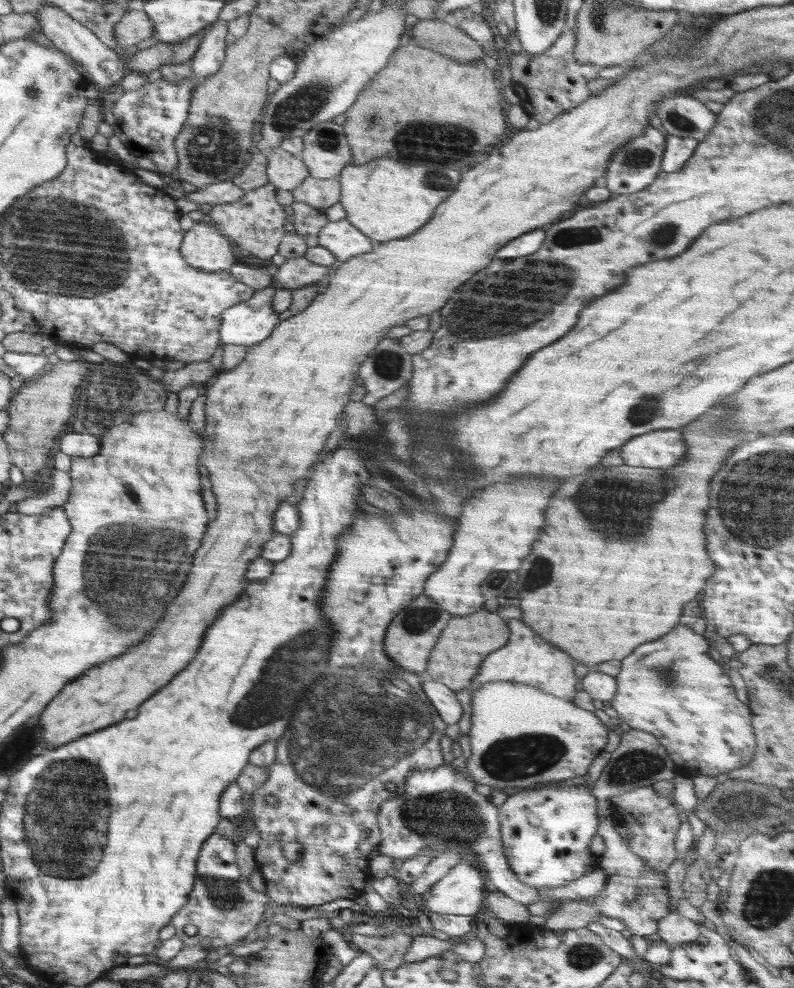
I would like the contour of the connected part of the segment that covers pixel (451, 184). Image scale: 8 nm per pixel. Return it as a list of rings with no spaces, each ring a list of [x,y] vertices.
[[[376,158],[358,166],[349,163],[339,174],[338,181],[341,188],[339,203],[344,207],[346,219],[368,238],[380,243],[409,237],[422,228],[432,218],[436,206],[454,192],[460,174],[428,164],[408,170],[390,158]]]

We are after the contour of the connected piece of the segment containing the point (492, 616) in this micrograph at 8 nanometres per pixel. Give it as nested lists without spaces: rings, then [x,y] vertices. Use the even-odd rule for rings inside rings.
[[[486,608],[468,615],[453,616],[446,623],[440,638],[430,651],[425,677],[442,682],[450,690],[462,690],[478,673],[480,663],[490,653],[502,648],[508,642],[508,636],[510,636],[510,632],[508,632],[506,624],[500,620],[500,616],[496,616],[496,613],[490,612]]]

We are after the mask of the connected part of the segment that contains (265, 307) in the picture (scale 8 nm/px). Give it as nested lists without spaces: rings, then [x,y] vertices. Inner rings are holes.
[[[267,286],[255,290],[244,302],[226,309],[221,314],[221,346],[239,345],[248,348],[267,340],[280,322],[278,314],[272,310],[274,295],[274,288]]]

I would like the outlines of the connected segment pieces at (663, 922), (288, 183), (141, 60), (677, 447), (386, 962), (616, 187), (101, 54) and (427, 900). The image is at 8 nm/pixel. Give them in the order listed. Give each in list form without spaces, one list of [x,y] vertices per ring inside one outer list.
[[[677,911],[670,912],[658,920],[657,933],[666,945],[692,943],[692,940],[696,940],[700,935],[698,923],[680,915]]]
[[[279,145],[274,146],[274,150],[270,150],[266,174],[269,182],[274,184],[276,189],[290,191],[310,176],[304,161],[286,152]]]
[[[210,25],[200,29],[198,33],[176,43],[157,43],[156,45],[141,50],[133,50],[127,59],[130,72],[148,74],[150,70],[159,69],[162,65],[183,63],[191,60],[196,54],[202,38],[207,34]]]
[[[664,429],[631,438],[620,447],[620,455],[630,467],[668,470],[685,460],[686,450],[681,429]]]
[[[399,931],[386,937],[365,936],[356,933],[352,936],[351,946],[365,951],[376,961],[380,972],[394,970],[404,964],[402,956],[414,943],[414,935]]]
[[[648,124],[640,137],[632,138],[628,144],[620,146],[620,150],[610,158],[603,185],[615,195],[632,194],[645,189],[656,180],[662,172],[662,159],[666,146],[666,138],[660,130]]]
[[[48,3],[34,13],[46,38],[81,65],[88,76],[92,77],[94,86],[101,95],[114,88],[114,84],[118,84],[124,78],[124,61],[120,62],[118,56],[114,54],[114,49],[103,43],[86,24],[72,18],[68,12],[62,10],[62,7],[54,3]]]
[[[465,859],[460,861],[428,892],[423,894],[424,909],[422,911],[425,914],[432,911],[447,915],[476,915],[484,902],[485,878],[486,876],[479,864],[472,864]]]

